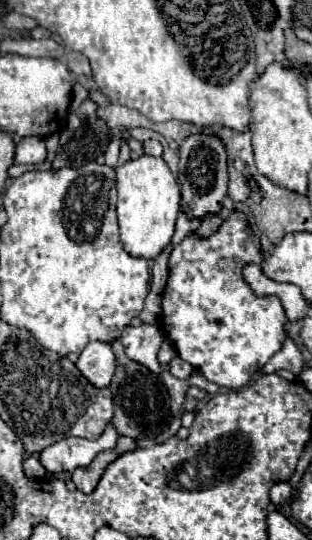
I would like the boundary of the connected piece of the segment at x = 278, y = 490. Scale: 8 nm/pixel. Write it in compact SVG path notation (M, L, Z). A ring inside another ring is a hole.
M277 483L271 489L271 503L273 505L285 503L285 501L289 501L289 497L291 497L291 485L289 483Z

